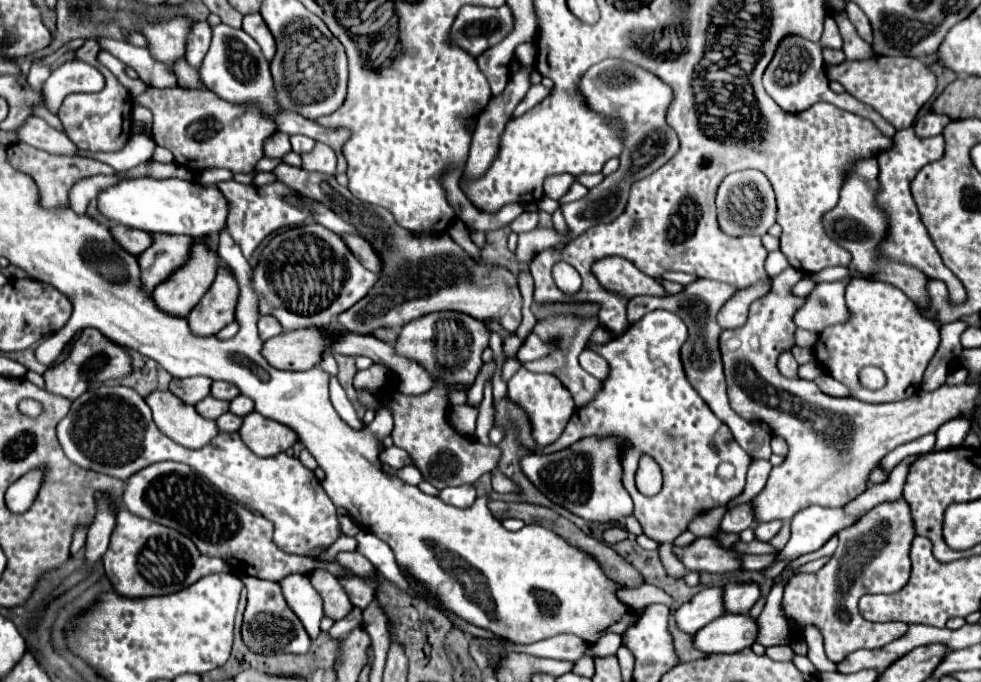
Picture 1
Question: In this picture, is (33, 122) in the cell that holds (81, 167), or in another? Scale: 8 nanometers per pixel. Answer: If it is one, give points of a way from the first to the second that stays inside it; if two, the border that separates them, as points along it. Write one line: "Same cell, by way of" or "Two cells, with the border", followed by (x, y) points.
Two cells, with the border (18, 142), (32, 145), (32, 147), (43, 149), (54, 155), (70, 157), (76, 155)

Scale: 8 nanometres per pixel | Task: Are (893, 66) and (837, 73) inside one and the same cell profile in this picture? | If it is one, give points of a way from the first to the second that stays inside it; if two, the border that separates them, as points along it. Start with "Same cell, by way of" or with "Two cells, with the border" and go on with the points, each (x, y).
Same cell, by way of (847, 65)

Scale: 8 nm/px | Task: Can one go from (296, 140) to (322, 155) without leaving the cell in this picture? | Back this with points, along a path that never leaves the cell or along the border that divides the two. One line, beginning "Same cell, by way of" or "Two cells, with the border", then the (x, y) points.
Two cells, with the border (301, 156), (303, 154), (309, 153), (314, 148), (314, 145), (317, 142)

